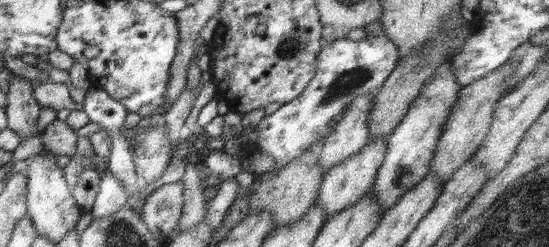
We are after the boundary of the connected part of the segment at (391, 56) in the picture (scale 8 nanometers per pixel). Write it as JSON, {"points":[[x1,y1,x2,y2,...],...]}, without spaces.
{"points":[[368,36,359,41,336,39,323,41,316,59,316,74,299,97,284,103,274,113,267,114,255,126,257,138,254,150,262,151,275,159,274,169,295,161,332,132,335,115,362,93,378,90,389,78,399,61,397,46,385,36]]}

